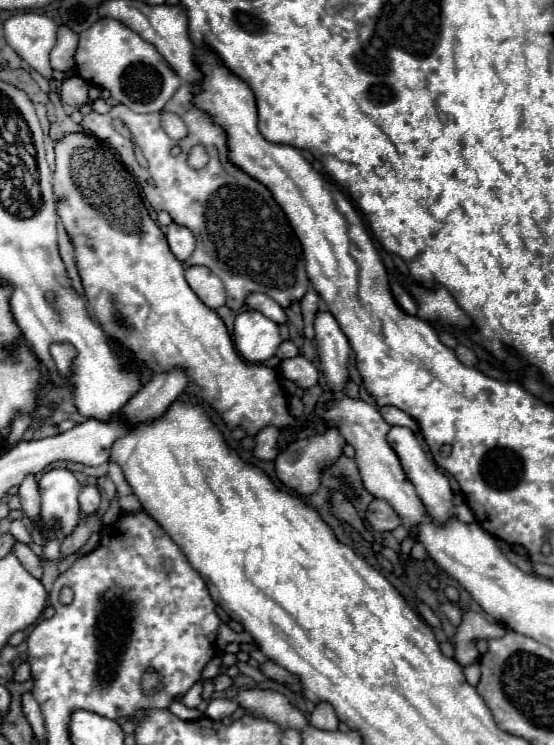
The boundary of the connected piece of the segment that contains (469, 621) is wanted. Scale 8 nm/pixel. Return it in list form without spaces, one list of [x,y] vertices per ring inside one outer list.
[[[465,612],[463,622],[455,630],[455,660],[461,666],[471,666],[479,662],[479,650],[475,642],[481,636],[503,636],[511,632],[499,622],[489,622],[483,614],[479,612]]]

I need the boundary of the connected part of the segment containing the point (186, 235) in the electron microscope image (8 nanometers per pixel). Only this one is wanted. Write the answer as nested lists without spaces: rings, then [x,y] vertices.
[[[171,224],[167,228],[167,242],[169,242],[169,248],[171,252],[177,256],[177,260],[185,262],[193,250],[195,250],[195,236],[189,232],[189,228],[185,226],[179,226],[179,224]]]

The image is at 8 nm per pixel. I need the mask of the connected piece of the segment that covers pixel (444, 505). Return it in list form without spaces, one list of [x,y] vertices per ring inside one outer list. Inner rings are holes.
[[[393,426],[393,428],[389,430],[389,434],[387,434],[387,440],[389,440],[389,442],[393,442],[391,446],[393,446],[393,450],[395,450],[395,452],[397,452],[397,456],[399,456],[401,466],[403,466],[403,470],[405,470],[407,478],[413,482],[413,486],[415,486],[415,490],[417,490],[419,498],[423,500],[423,504],[425,504],[427,512],[429,512],[429,514],[431,514],[437,522],[445,522],[451,514],[459,516],[459,520],[461,520],[461,522],[473,522],[473,520],[475,520],[475,516],[473,516],[473,512],[471,512],[471,508],[469,508],[467,504],[453,506],[453,502],[451,502],[453,492],[451,492],[451,488],[449,488],[449,480],[447,480],[447,476],[445,476],[445,474],[441,474],[441,472],[437,470],[437,466],[435,466],[435,464],[427,458],[425,450],[421,448],[419,440],[415,438],[415,434],[413,434],[409,428]]]

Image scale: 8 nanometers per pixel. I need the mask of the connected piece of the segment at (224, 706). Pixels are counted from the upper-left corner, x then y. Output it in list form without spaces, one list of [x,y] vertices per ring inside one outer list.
[[[211,700],[209,708],[205,710],[205,714],[211,720],[223,720],[230,717],[237,710],[237,702],[235,700]]]

